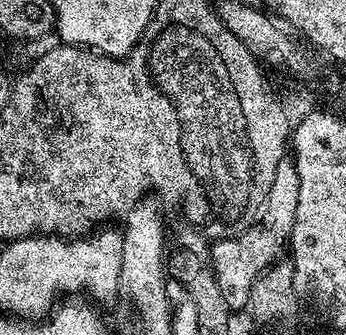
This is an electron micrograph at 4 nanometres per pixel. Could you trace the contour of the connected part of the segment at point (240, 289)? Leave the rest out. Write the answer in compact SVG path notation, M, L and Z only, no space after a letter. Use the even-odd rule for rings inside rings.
M285 156L278 164L278 172L274 172L274 184L270 186L256 225L233 238L218 238L211 243L212 271L229 307L236 308L243 302L245 305L252 297L256 277L277 261L283 255L280 254L283 250L285 253L292 241L294 216L298 216L298 168L291 157Z

